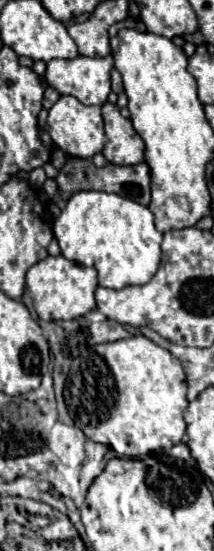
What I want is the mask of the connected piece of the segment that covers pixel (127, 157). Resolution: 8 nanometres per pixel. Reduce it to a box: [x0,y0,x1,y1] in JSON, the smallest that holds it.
[102,103,144,165]

